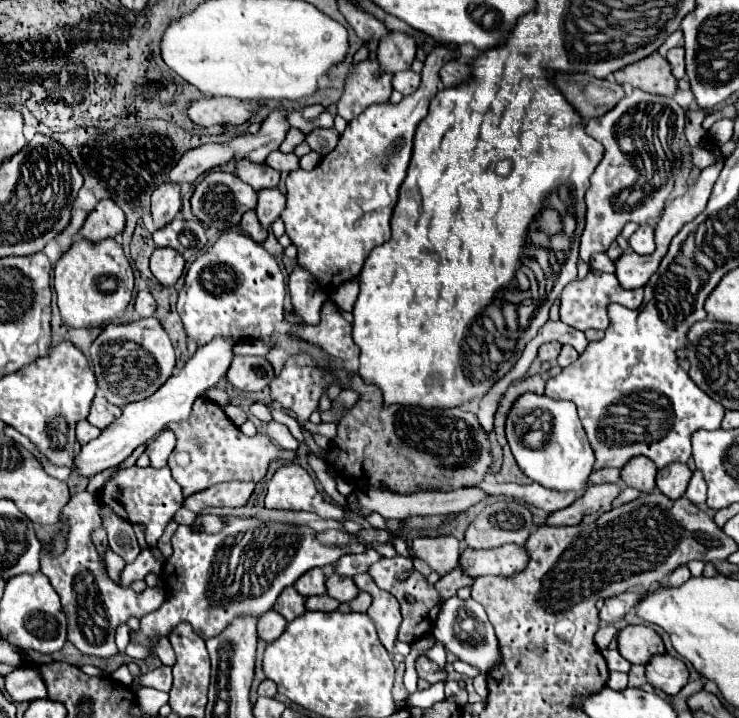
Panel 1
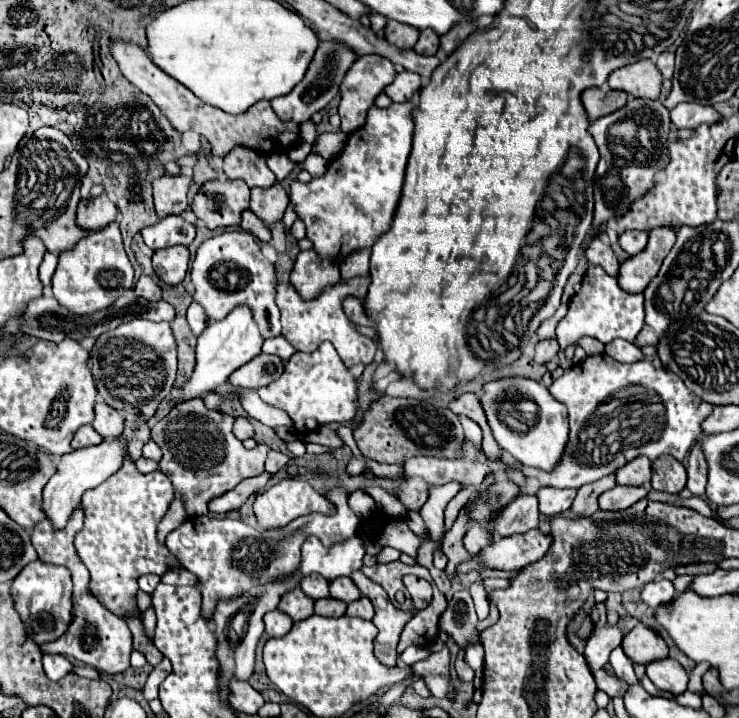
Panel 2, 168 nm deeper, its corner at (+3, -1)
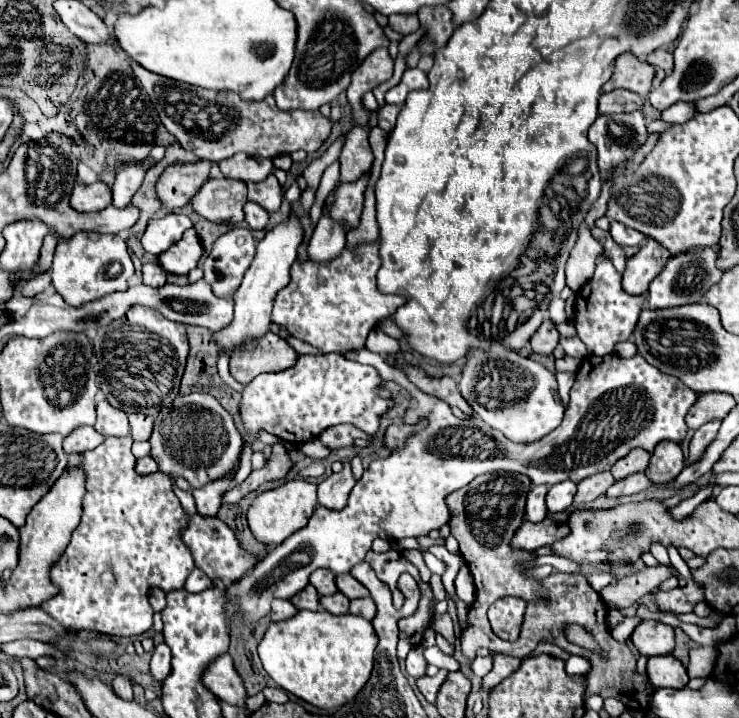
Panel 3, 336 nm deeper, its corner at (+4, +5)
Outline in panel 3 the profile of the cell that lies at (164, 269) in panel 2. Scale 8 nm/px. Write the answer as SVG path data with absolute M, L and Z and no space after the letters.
M191 227L185 231L185 235L179 239L177 245L169 247L169 251L163 251L157 259L167 273L187 275L191 269L197 267L201 255L203 255L203 247L199 243L197 231Z

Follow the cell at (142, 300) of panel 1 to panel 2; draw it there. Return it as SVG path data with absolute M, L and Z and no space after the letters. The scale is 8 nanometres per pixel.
M140 275L138 283L136 283L136 287L134 287L134 293L138 293L138 297L154 297L154 299L162 297L160 287L158 287L148 275Z

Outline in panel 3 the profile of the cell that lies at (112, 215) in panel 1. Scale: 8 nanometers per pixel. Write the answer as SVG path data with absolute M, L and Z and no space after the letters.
M75 183L71 193L71 207L81 213L97 213L103 211L107 205L111 205L111 189L103 183Z

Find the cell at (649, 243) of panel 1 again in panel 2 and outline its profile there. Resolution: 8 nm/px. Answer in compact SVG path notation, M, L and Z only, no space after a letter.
M624 231L620 233L618 243L628 255L638 255L640 251L644 251L648 243L648 233L646 231Z

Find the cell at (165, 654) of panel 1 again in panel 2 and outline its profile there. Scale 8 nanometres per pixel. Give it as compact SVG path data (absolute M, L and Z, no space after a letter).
M132 617L132 619L128 619L128 625L130 625L132 637L134 637L134 649L140 651L150 665L156 665L156 661L162 659L162 653L158 653L156 647L154 647L154 643L146 637L142 621L138 617Z

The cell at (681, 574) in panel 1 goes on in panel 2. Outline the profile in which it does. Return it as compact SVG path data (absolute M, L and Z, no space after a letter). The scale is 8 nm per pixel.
M662 579L658 583L648 583L642 589L642 601L650 607L662 607L662 605L670 605L670 601L674 601L674 585L668 579Z

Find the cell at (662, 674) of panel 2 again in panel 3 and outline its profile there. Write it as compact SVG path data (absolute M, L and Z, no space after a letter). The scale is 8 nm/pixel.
M657 655L647 663L647 677L653 687L683 689L689 683L687 669L673 655Z

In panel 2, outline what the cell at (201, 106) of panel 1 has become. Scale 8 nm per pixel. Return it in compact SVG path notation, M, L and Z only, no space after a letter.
M112 39L110 55L116 59L120 73L162 109L162 113L168 117L168 121L172 123L172 127L178 133L196 131L198 135L206 137L206 141L212 147L212 155L216 155L216 157L224 157L234 147L254 149L264 155L286 153L294 145L294 141L298 141L300 125L294 121L278 119L278 115L270 107L270 101L258 101L258 105L254 105L254 109L248 109L242 115L230 115L214 105L204 103L190 89L186 89L182 83L178 83L170 75L162 73L162 69L158 69L134 41Z

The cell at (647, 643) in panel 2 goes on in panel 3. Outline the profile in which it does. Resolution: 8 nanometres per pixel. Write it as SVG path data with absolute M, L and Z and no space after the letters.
M653 619L641 621L631 635L631 643L639 651L639 655L645 655L645 657L667 655L675 647L673 627L661 621L653 621Z

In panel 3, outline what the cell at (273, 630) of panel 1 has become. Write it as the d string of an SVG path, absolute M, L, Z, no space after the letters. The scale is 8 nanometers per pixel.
M273 599L271 603L271 621L285 621L289 617L293 617L297 613L297 609L293 607L291 601L285 601L285 599Z

